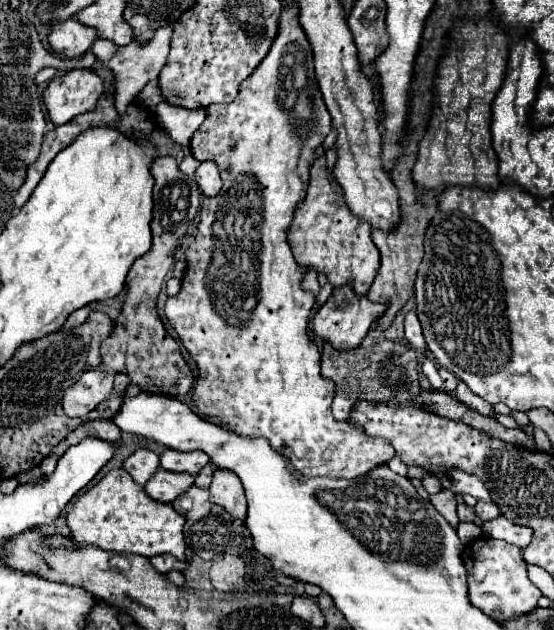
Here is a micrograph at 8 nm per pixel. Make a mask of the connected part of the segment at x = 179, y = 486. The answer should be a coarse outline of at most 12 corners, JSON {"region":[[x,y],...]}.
{"region":[[158,468],[144,488],[170,504],[192,484],[188,472]]}

